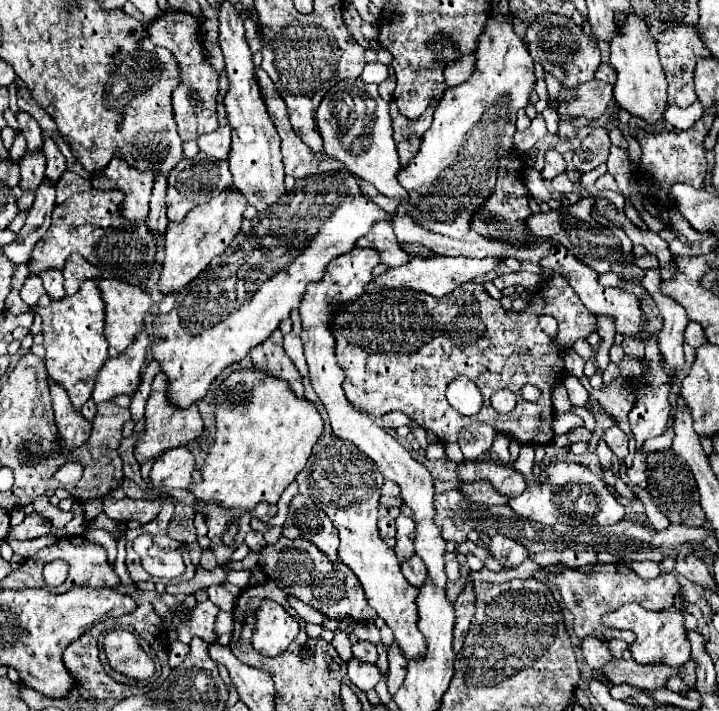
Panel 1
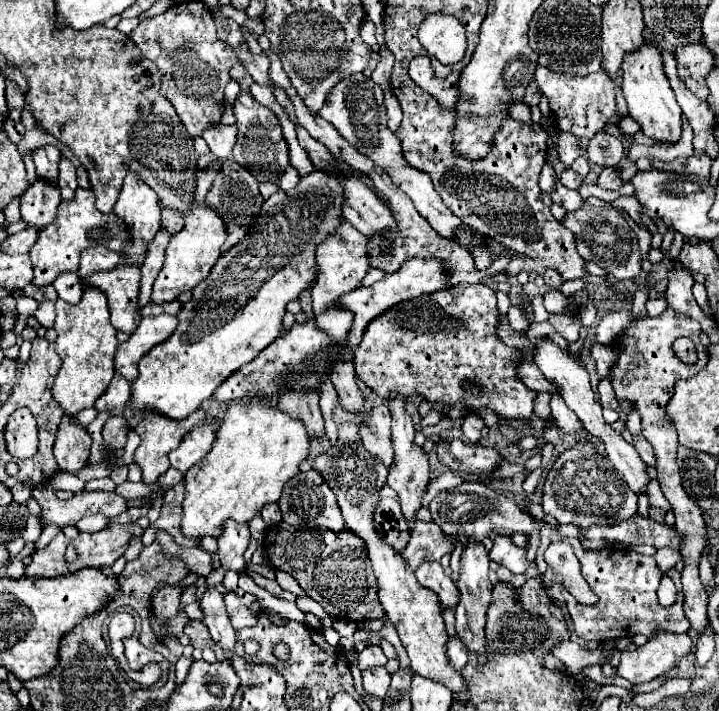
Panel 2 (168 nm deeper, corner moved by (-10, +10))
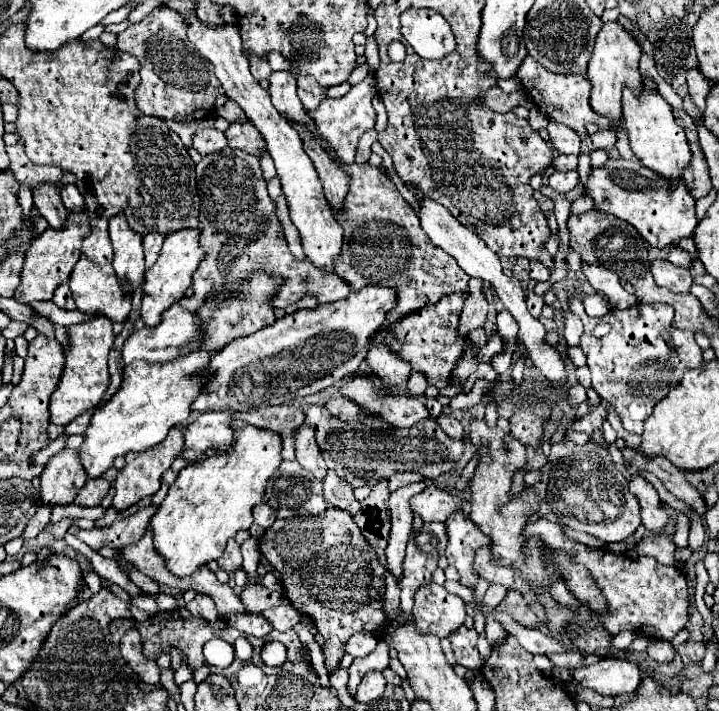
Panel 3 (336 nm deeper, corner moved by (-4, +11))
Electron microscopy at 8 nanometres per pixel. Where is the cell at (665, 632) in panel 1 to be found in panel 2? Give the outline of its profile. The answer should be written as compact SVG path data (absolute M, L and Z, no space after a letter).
M656 633L646 645L638 647L636 651L622 653L616 675L628 679L634 685L652 681L670 671L686 653L690 653L690 649L692 641L686 633Z

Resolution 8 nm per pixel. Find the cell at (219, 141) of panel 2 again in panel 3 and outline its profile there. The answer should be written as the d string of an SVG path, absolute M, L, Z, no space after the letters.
M208 128L208 130L196 130L194 134L194 144L192 144L202 156L212 154L212 152L220 152L222 148L226 148L226 136L224 132L216 130L216 128Z

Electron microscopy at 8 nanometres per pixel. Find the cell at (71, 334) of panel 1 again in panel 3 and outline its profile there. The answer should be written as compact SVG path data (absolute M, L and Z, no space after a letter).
M96 314L82 324L68 326L68 340L70 340L70 344L64 348L66 364L64 364L58 388L50 396L50 420L54 424L64 424L64 426L70 424L82 412L96 406L102 400L102 396L110 384L108 352L114 344L112 322L106 316Z

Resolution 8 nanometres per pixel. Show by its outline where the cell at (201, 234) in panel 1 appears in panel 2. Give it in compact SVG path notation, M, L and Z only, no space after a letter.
M200 205L194 207L190 213L186 213L184 229L176 233L166 247L166 261L154 281L152 301L154 303L174 301L178 299L178 295L192 291L200 281L204 281L204 277L208 277L212 265L220 257L220 247L224 241L226 241L226 229L216 211L208 209L206 205Z

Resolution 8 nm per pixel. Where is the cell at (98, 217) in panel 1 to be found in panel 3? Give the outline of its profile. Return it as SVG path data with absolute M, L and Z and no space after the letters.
M86 208L80 212L68 212L68 218L62 228L48 226L42 236L36 238L36 242L28 248L24 256L24 268L20 272L20 286L16 288L14 298L18 302L32 302L32 300L50 300L54 294L54 288L58 284L64 284L72 272L72 268L78 262L78 250L84 236L90 234L88 214Z

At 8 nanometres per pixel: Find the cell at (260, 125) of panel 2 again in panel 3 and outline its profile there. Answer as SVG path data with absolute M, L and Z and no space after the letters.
M246 120L246 122L232 122L224 134L228 138L228 146L230 148L244 150L244 152L254 154L258 158L266 150L266 140L262 138L258 128L250 120Z

